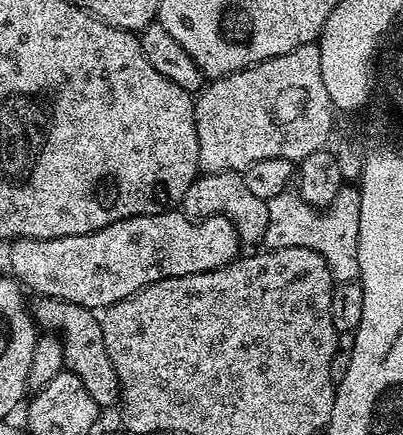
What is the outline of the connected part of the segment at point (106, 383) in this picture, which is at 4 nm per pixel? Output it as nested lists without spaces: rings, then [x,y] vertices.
[[[39,297],[33,305],[33,320],[40,330],[54,331],[62,336],[63,350],[65,351],[65,366],[70,372],[76,373],[85,383],[89,395],[93,395],[93,403],[97,403],[100,410],[107,411],[110,405],[118,406],[119,400],[119,380],[115,374],[113,363],[105,351],[105,339],[103,338],[103,326],[100,318],[84,305],[62,301],[56,297]]]

